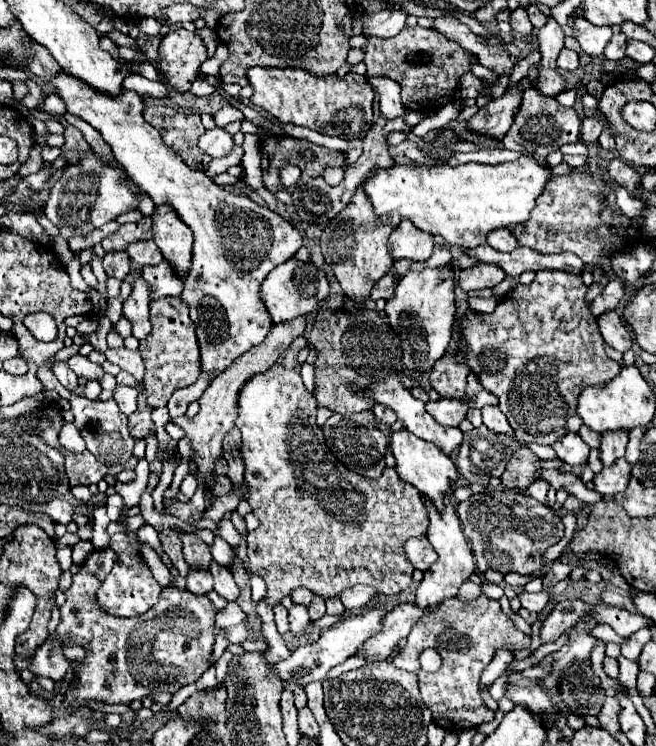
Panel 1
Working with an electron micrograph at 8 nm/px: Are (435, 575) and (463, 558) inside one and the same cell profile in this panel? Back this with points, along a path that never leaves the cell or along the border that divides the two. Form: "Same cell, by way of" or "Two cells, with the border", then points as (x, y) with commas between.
Same cell, by way of (448, 571)

